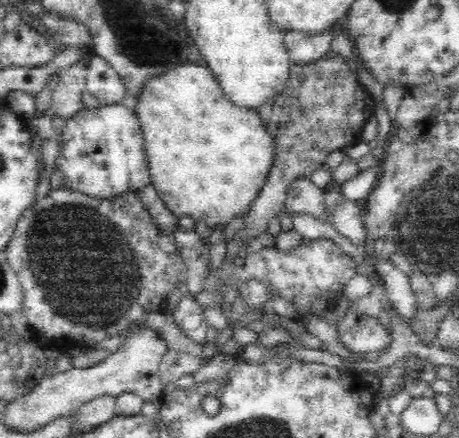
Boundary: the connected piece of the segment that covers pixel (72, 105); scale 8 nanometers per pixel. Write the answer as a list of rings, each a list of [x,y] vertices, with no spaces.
[[[82,59],[74,61],[74,64],[62,76],[61,82],[52,95],[49,112],[53,114],[53,117],[62,117],[67,120],[83,108],[80,102],[80,91],[85,89],[86,80],[86,64]]]

